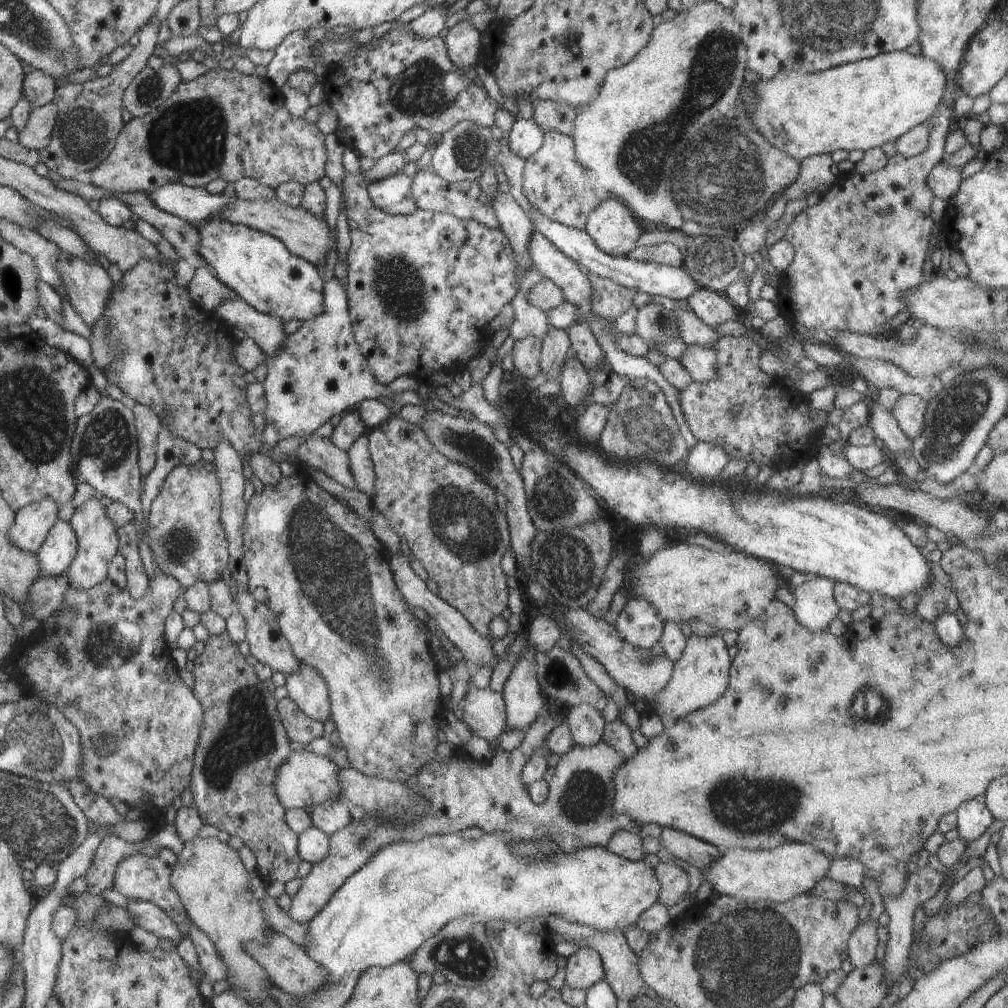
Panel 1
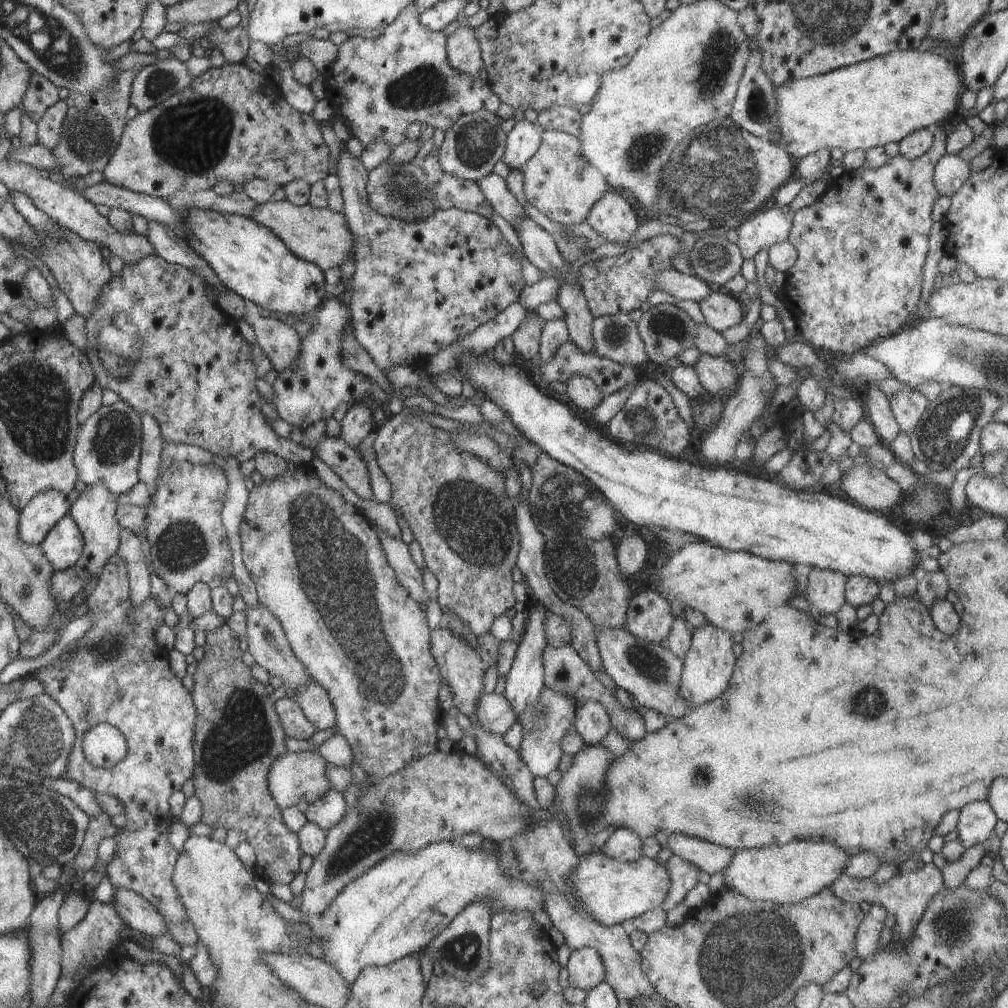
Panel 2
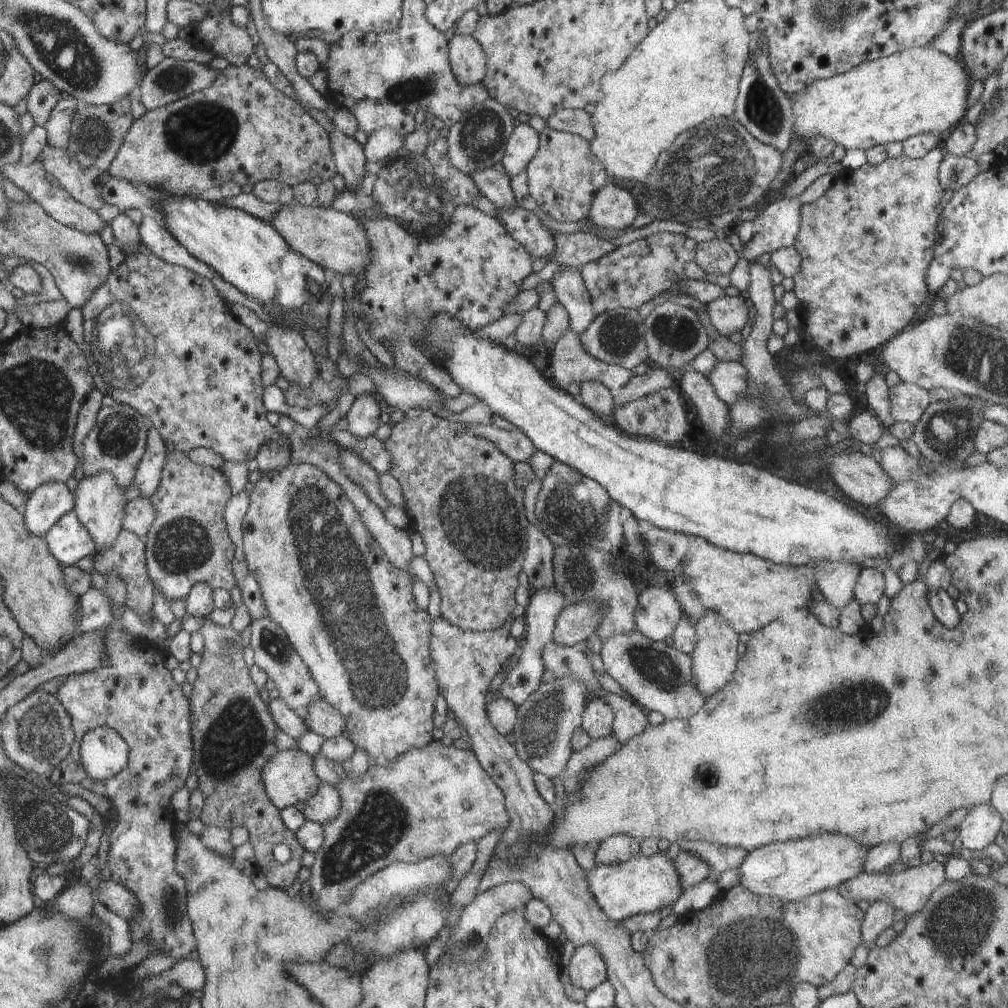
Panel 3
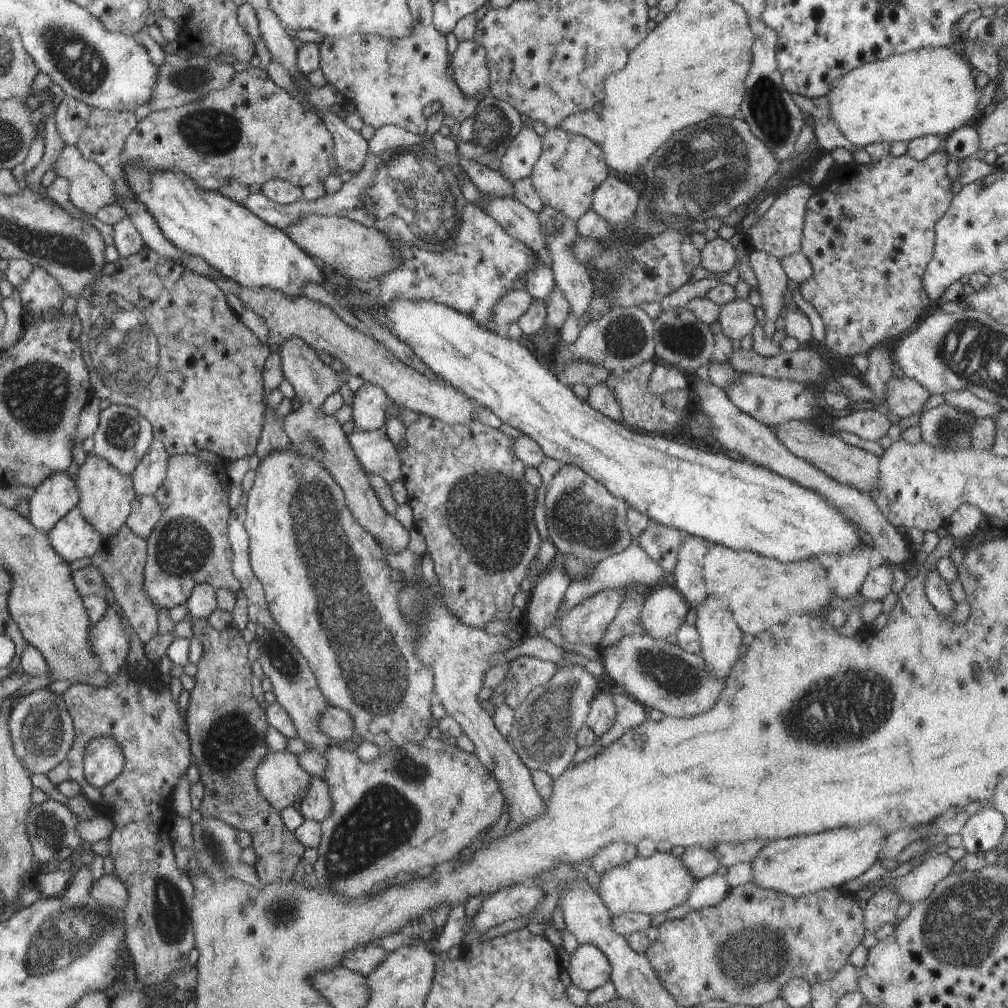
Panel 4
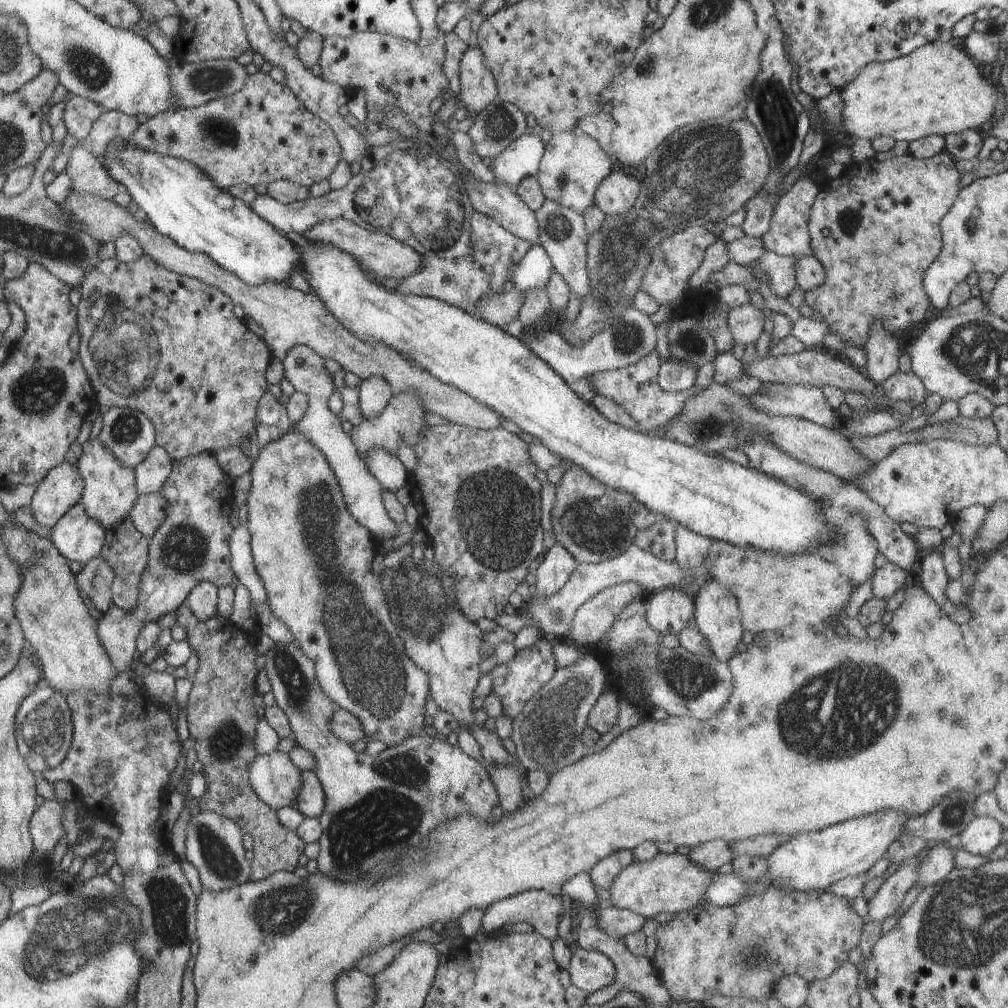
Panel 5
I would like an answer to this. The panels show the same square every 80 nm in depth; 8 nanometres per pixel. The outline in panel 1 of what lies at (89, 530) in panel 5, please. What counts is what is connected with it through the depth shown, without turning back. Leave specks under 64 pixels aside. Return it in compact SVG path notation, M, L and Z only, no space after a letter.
M58 519L37 552L41 576L57 577L67 574L78 550L77 536L68 521Z

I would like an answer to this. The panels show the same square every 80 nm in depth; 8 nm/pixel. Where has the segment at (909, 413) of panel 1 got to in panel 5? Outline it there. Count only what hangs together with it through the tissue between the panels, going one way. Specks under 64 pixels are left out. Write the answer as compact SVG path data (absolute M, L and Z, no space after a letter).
M899 368L892 376L881 382L880 388L886 399L896 402L910 401L914 406L924 402L928 396L921 378L912 370L906 372Z

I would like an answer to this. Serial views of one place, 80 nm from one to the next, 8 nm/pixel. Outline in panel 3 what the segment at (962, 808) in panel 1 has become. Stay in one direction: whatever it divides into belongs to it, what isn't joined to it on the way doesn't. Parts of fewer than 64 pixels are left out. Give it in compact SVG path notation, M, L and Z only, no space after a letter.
M991 803L976 805L968 810L957 831L963 848L970 848L975 855L994 842L1003 818Z

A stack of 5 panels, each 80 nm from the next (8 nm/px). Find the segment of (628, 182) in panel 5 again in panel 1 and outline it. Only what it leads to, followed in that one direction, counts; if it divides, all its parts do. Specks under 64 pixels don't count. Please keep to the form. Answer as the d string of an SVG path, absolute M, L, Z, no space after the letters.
M614 196L608 197L605 201L602 201L602 204L594 208L588 217L585 231L600 247L600 250L603 250L609 255L611 255L612 252L627 255L634 249L636 241L642 233L629 207L619 202Z

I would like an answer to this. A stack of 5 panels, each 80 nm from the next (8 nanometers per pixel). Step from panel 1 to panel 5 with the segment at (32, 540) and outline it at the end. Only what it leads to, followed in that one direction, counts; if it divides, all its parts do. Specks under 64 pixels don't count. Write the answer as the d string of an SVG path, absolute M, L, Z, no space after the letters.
M64 461L51 468L37 485L31 508L35 520L40 526L52 528L74 506L80 502L83 493L83 478L76 465Z

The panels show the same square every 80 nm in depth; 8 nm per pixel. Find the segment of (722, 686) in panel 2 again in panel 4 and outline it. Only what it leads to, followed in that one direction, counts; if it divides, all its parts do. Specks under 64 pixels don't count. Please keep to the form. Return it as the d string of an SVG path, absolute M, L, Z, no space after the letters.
M707 594L707 597L695 608L691 620L701 638L700 656L707 664L707 671L711 675L726 678L740 657L738 648L740 648L743 633L736 624L727 604L720 599L715 599L715 596Z

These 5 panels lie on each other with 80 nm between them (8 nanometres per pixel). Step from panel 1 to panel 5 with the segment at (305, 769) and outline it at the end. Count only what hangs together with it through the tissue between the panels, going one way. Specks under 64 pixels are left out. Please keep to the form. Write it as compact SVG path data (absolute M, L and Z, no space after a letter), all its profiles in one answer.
M278 750L267 755L256 755L249 764L250 788L265 802L272 810L292 806L292 802L298 798L301 785L301 770L292 764L290 757Z

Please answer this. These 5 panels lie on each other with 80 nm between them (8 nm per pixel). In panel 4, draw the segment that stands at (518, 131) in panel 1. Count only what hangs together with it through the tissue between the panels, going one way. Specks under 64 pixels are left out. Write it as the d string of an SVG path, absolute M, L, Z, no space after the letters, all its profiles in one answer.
M524 126L514 137L504 156L500 158L498 172L514 184L520 178L531 176L534 165L541 154L541 138L533 128Z

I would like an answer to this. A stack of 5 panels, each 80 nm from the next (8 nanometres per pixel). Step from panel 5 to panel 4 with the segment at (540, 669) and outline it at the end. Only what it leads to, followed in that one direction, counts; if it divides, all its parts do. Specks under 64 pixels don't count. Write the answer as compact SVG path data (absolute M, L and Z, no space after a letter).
M522 655L509 662L506 675L501 681L505 689L505 703L514 711L537 686L552 680L558 670L550 661Z

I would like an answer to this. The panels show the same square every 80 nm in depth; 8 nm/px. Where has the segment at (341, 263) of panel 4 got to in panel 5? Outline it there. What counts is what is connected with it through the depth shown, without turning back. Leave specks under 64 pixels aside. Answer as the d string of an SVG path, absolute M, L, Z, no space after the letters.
M346 219L324 221L306 231L302 237L315 243L334 245L344 252L355 256L363 269L375 274L376 278L402 278L415 275L423 267L423 255L407 244L397 241L390 235L378 230L365 229Z

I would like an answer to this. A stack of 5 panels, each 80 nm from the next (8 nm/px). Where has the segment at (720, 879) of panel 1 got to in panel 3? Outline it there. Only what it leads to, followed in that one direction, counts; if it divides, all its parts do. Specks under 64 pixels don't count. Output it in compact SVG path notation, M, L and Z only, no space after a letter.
M820 833L820 836L806 837L786 842L773 842L751 850L743 863L739 866L741 884L755 895L763 897L778 897L788 902L798 902L820 891L837 888L839 884L864 873L864 863L868 848L854 837L847 837L840 833Z

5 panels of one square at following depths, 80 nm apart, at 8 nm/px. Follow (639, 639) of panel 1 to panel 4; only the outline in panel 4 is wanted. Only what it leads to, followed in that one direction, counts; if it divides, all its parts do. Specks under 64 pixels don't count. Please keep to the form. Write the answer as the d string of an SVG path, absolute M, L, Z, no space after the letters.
M667 585L645 598L640 618L648 636L665 640L667 636L674 636L684 622L692 618L692 612L676 588Z

